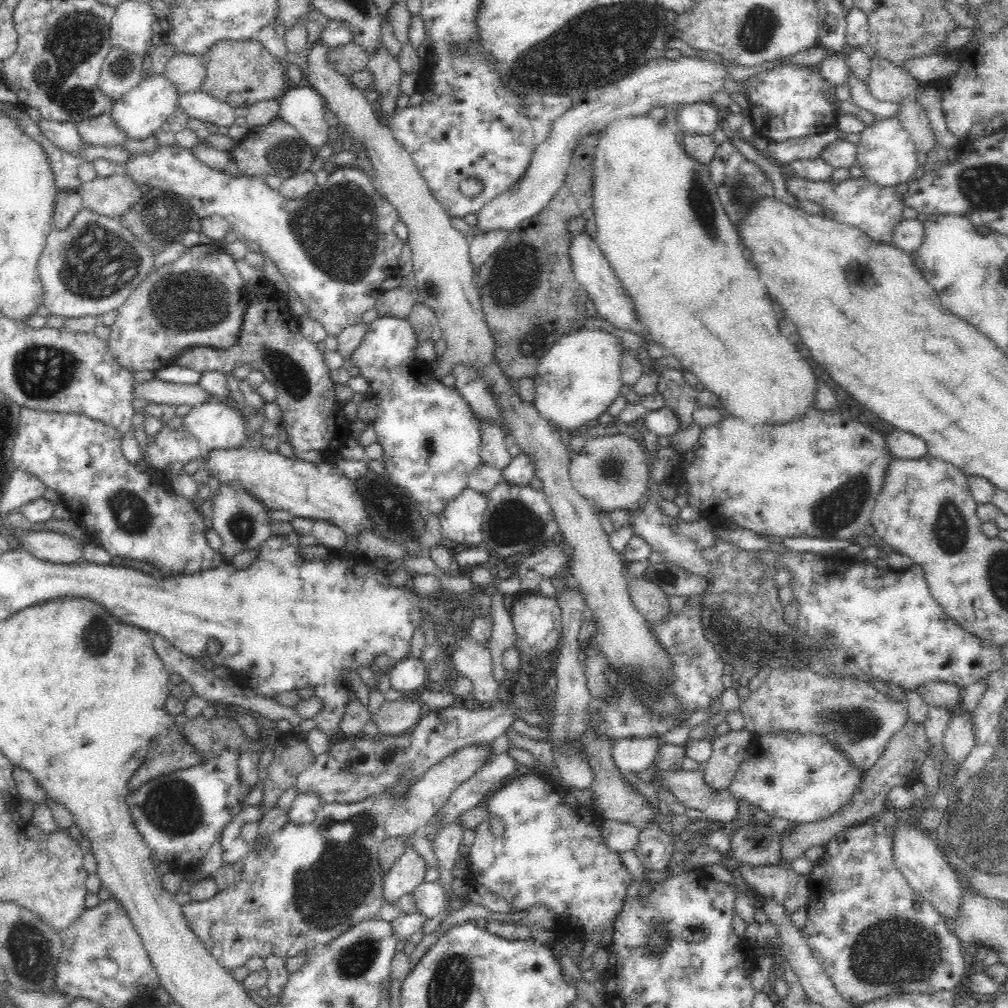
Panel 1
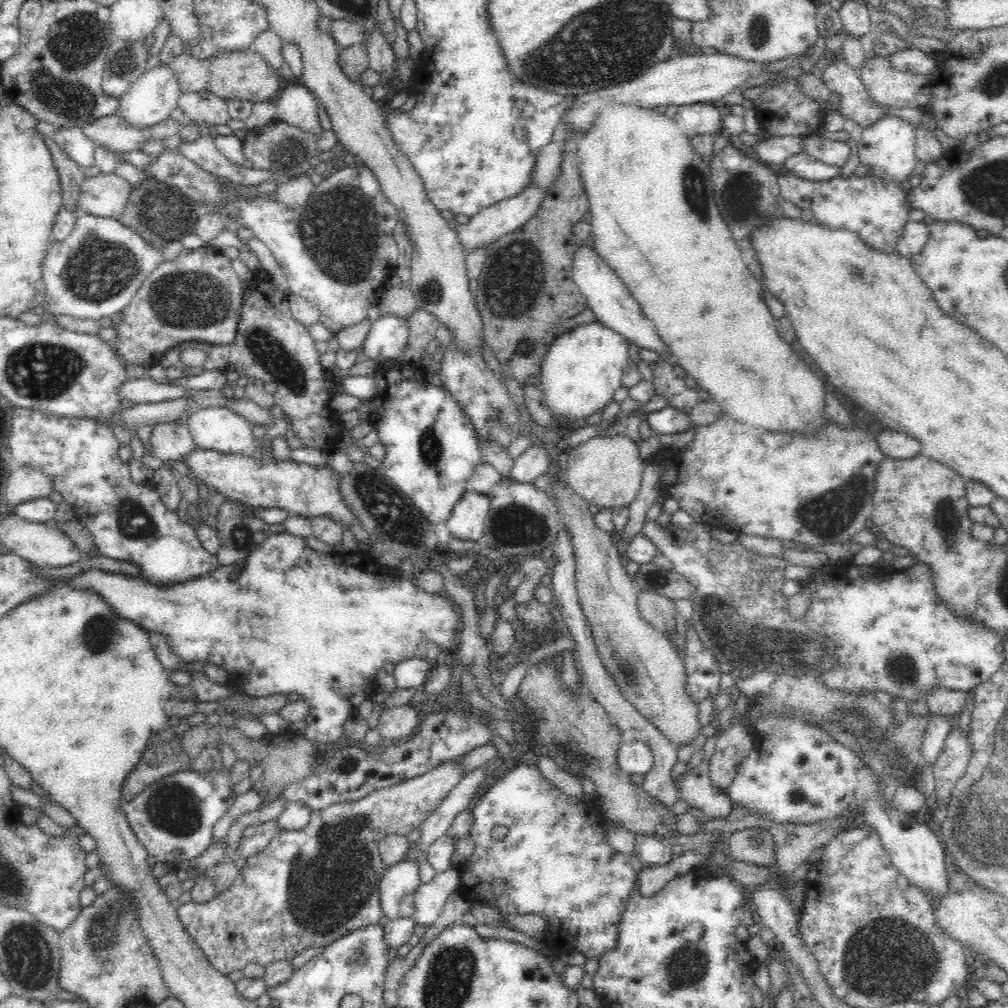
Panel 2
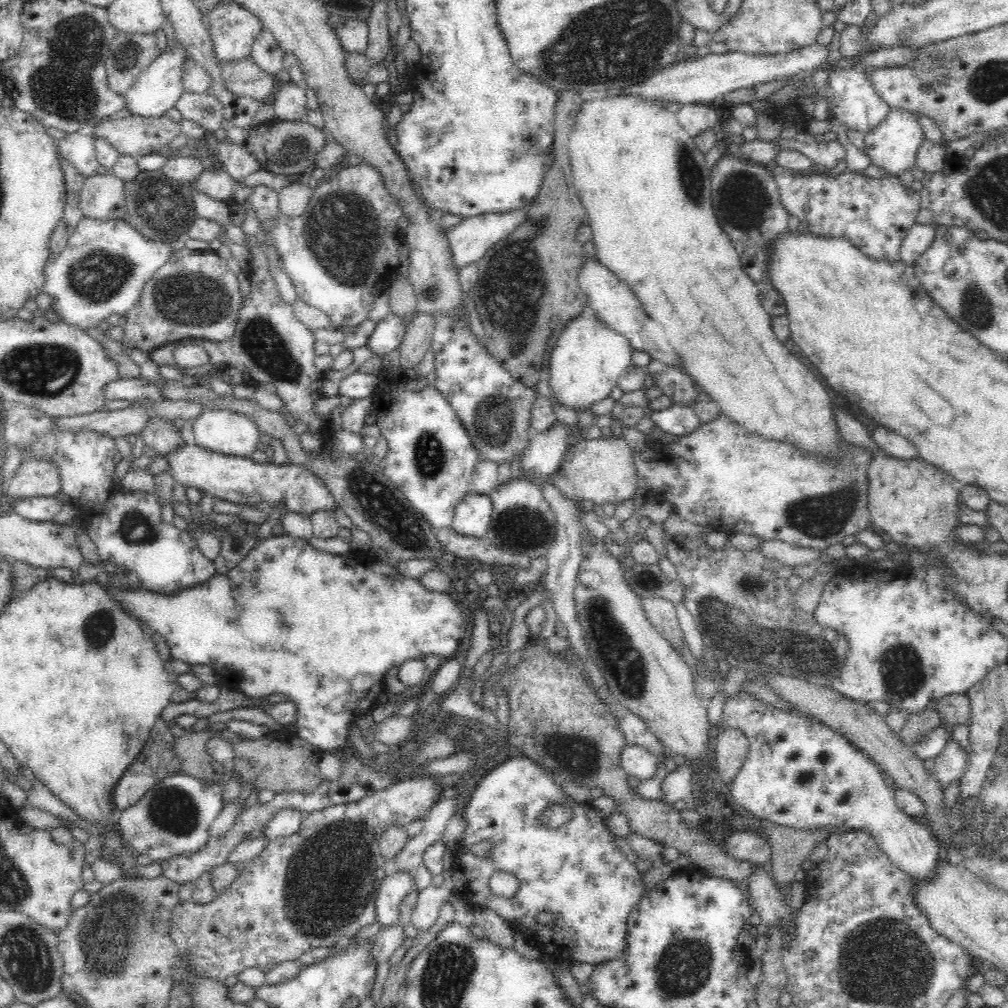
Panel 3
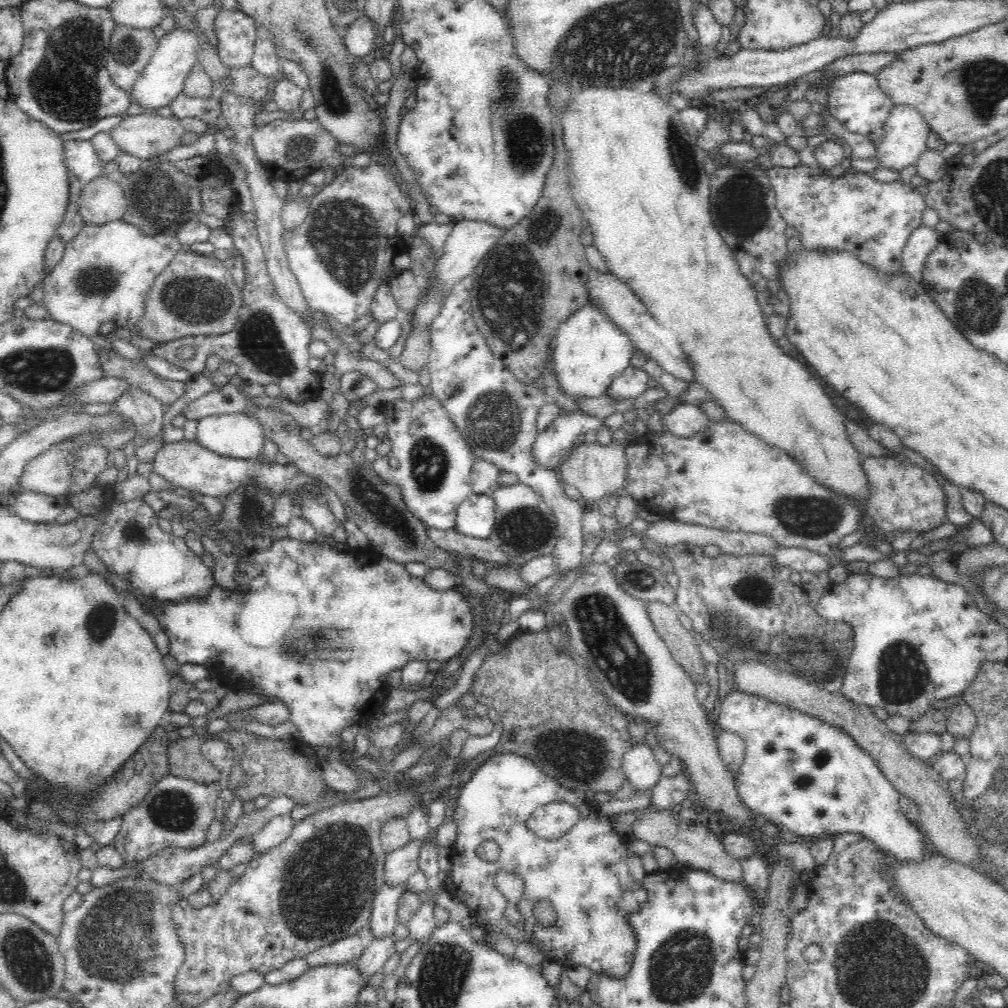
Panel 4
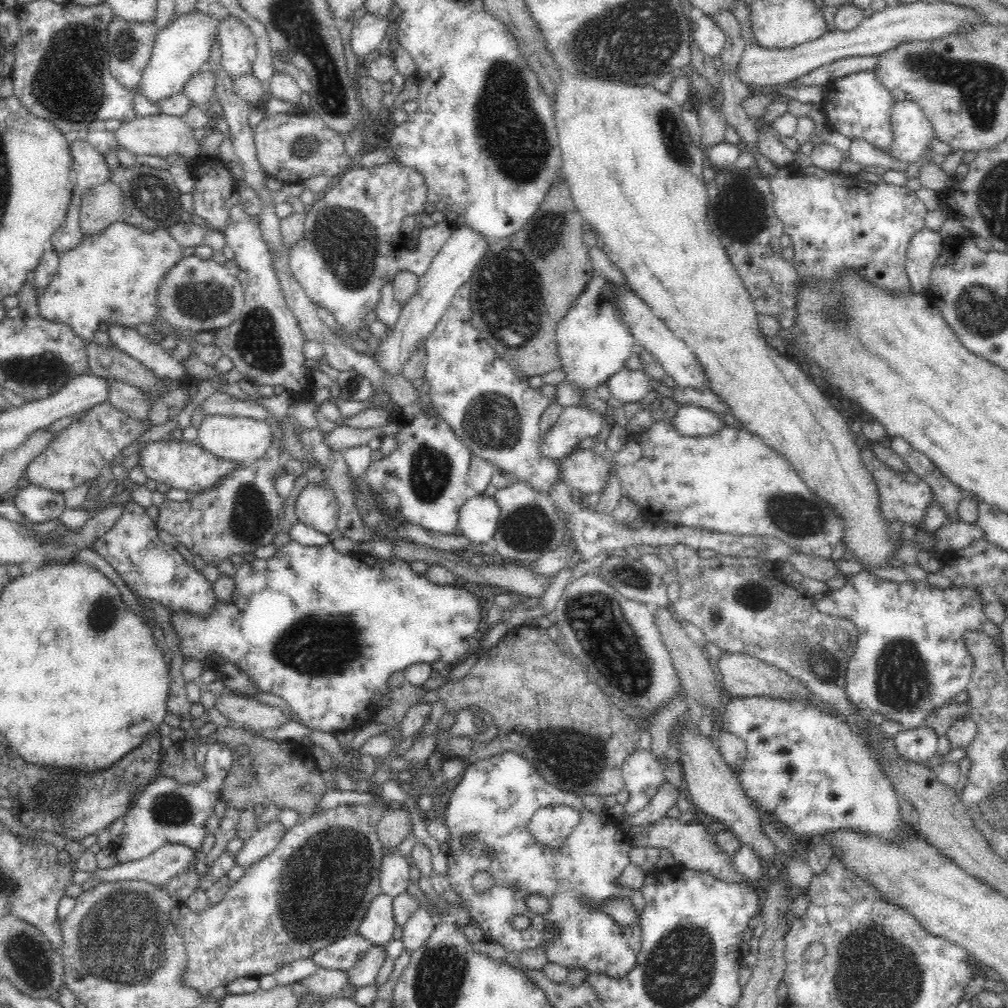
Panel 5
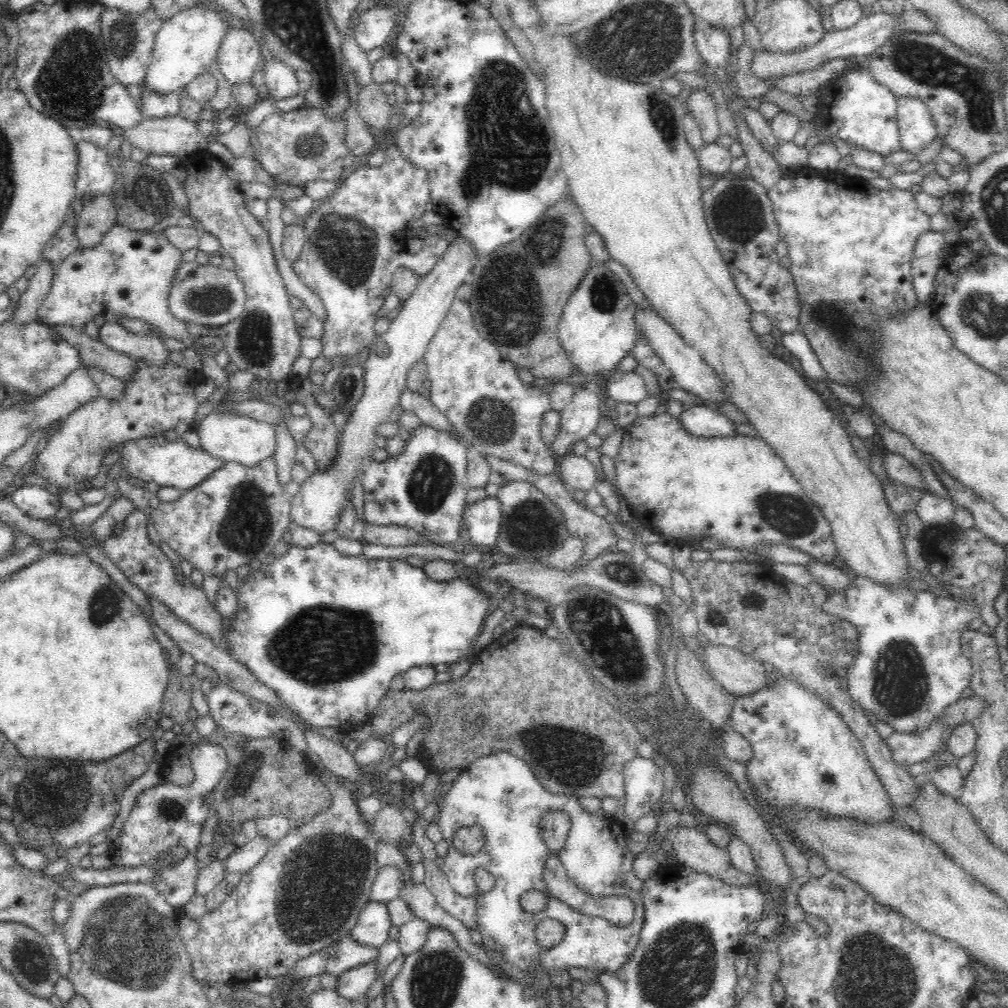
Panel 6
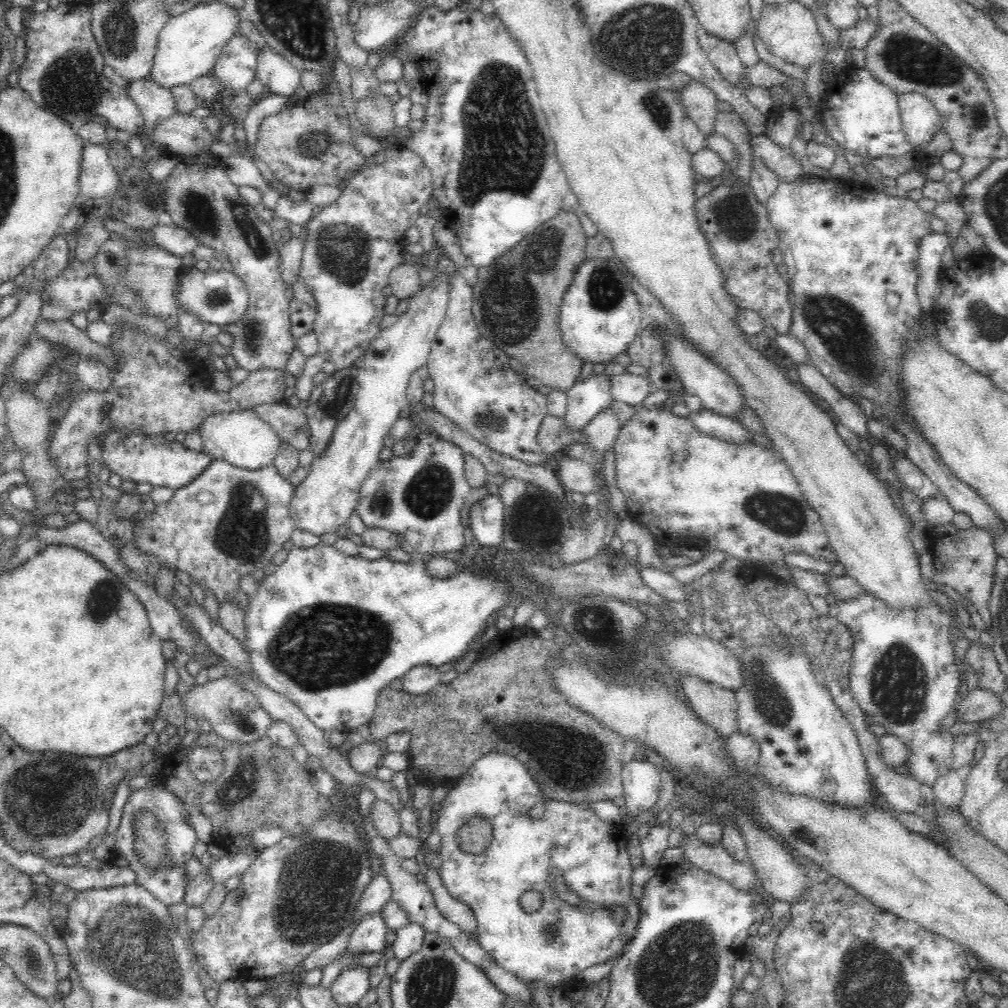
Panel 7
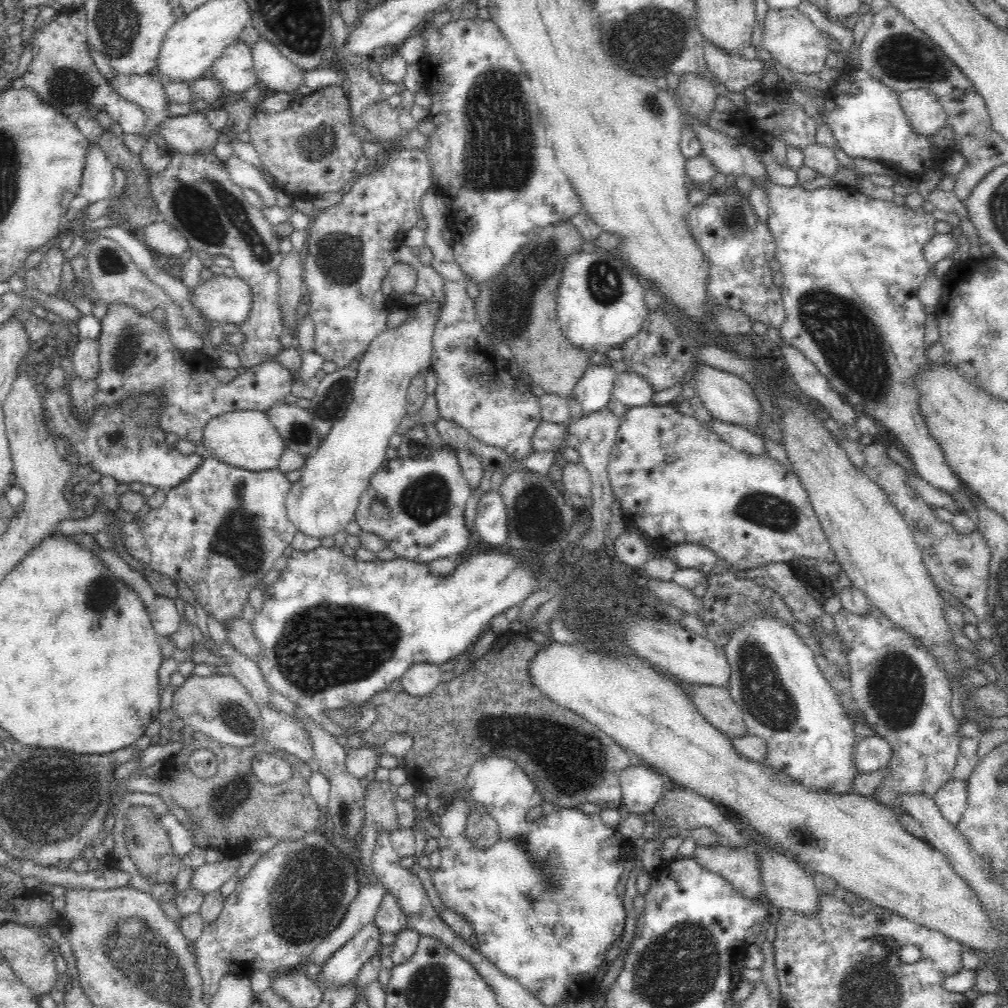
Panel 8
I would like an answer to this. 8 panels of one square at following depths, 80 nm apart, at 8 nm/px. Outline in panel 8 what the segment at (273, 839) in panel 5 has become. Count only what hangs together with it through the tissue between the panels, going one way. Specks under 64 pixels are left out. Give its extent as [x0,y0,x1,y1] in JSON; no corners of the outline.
[190,857,240,896]

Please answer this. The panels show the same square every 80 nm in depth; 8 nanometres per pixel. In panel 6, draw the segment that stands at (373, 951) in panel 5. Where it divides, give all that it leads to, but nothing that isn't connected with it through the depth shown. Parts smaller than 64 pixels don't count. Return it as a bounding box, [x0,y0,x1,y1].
[334,961,376,1000]

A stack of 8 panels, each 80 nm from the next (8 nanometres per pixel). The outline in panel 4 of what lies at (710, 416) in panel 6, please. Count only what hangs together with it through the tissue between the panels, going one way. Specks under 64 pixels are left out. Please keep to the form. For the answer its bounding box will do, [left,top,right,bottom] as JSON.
[663,404,714,437]

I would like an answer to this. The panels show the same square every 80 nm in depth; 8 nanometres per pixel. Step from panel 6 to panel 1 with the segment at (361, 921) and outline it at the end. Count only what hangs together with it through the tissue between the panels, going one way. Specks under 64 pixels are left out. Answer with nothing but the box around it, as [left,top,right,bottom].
[383,845,426,905]

